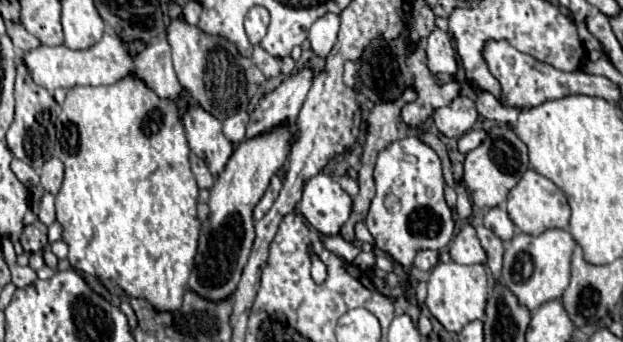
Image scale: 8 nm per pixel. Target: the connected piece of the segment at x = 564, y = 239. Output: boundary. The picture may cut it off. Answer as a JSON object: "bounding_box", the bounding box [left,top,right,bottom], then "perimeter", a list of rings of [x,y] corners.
{"bounding_box":[502,230,576,312],"perimeter":[[[546,230],[540,236],[516,234],[504,244],[502,284],[530,312],[546,302],[560,300],[562,292],[570,284],[570,256],[574,246],[576,242],[568,230]]]}

